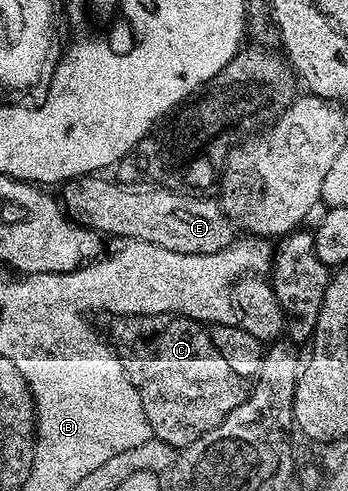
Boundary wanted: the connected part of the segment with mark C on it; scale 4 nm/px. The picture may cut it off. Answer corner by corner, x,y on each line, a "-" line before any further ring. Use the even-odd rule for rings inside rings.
171,312
134,313
117,315
112,320
113,326
110,327
108,336
117,351
117,356
121,358
126,377
135,387
135,391
139,391
143,411
149,420
150,434
174,451
188,450
202,439
208,438
231,415
231,411
235,411
235,407
239,407
245,401
246,378
231,371
231,366
224,361
223,355
215,347
212,336
206,330
204,333
201,330
204,328
190,317

